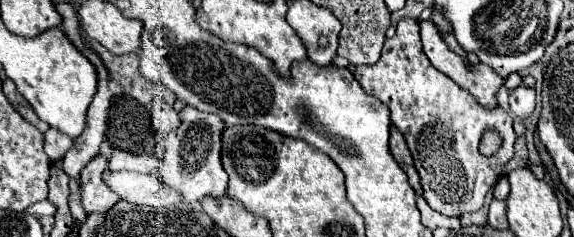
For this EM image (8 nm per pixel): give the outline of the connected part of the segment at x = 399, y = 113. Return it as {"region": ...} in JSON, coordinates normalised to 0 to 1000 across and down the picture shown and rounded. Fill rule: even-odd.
{"region":[[[718,76],[693,93],[690,152],[669,177],[662,253],[652,278],[617,287],[617,329],[638,397],[679,456],[683,523],[700,557],[735,751],[742,852],[774,911],[805,911],[836,886],[847,819],[895,650],[899,565],[889,481],[840,464],[787,329],[756,295],[735,211],[732,110]],[[847,540],[861,540],[875,582],[875,616],[857,667],[833,641]]]}

